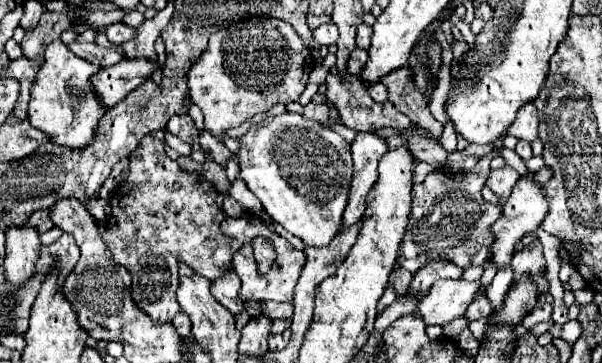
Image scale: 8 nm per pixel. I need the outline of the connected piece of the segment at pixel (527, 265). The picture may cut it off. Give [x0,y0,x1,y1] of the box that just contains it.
[511,241,549,295]

